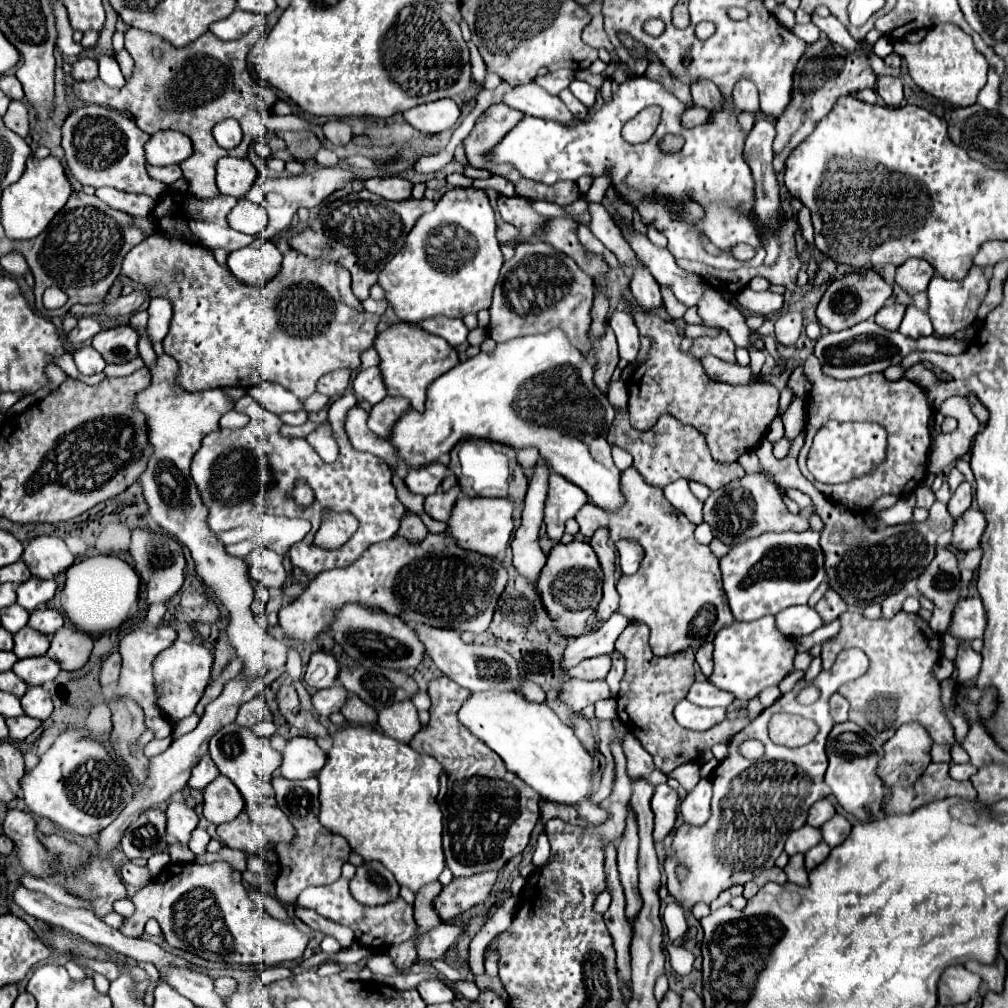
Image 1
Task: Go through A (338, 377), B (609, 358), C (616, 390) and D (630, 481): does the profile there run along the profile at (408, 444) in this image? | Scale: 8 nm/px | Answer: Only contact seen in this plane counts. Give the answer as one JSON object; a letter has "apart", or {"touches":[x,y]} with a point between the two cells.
{"A":"apart","B":{"touches":[594,382]},"C":{"touches":[610,403]},"D":{"touches":[620,508]}}

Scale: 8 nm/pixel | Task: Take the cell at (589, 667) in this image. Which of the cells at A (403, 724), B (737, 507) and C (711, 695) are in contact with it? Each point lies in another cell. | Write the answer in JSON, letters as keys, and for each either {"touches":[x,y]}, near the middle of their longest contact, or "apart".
{"A":"apart","B":"apart","C":"apart"}

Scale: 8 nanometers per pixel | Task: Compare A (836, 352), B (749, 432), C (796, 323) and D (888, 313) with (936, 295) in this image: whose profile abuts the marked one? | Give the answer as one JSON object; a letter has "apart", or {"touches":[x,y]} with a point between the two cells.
{"A":{"touches":[943,336]},"B":"apart","C":"apart","D":"apart"}

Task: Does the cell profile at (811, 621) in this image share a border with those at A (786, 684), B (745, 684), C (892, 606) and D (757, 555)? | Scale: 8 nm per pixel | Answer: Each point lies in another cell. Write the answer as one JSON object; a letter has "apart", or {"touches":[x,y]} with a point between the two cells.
{"A":"apart","B":{"touches":[780,630]},"C":"apart","D":{"touches":[791,606]}}

